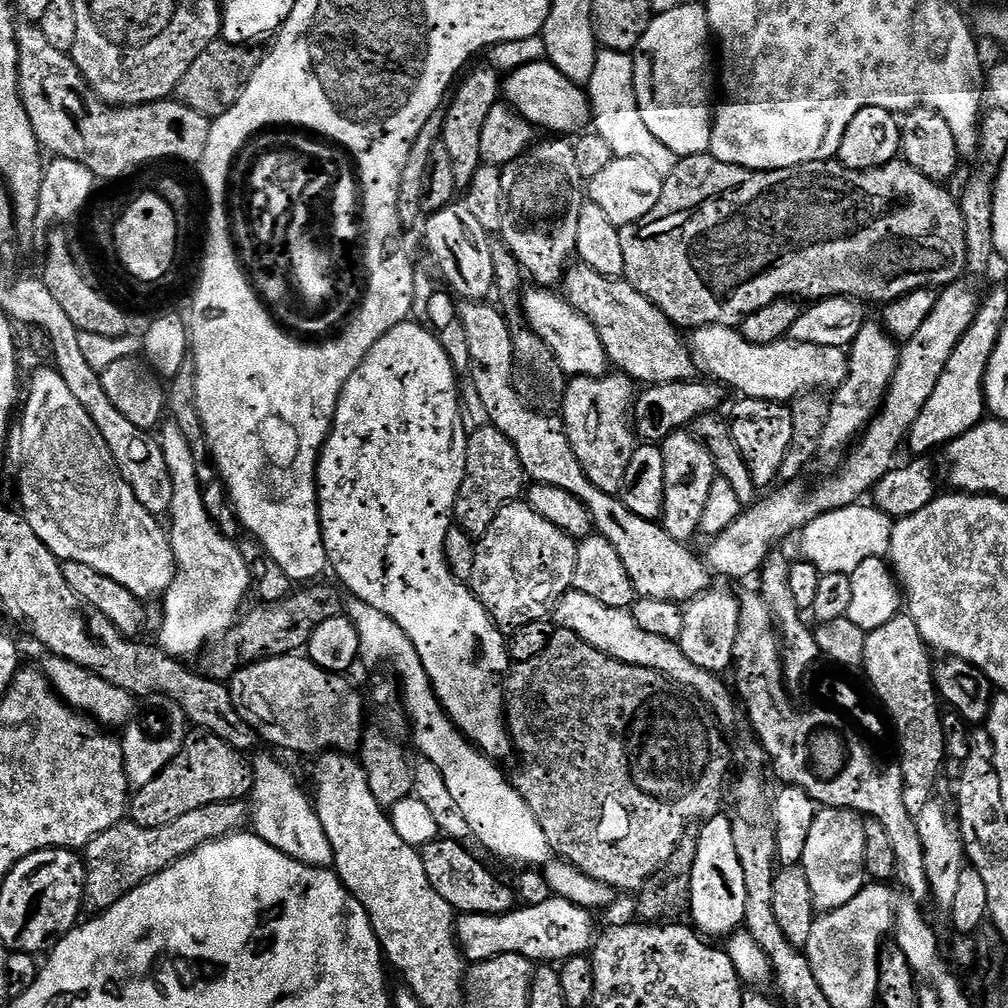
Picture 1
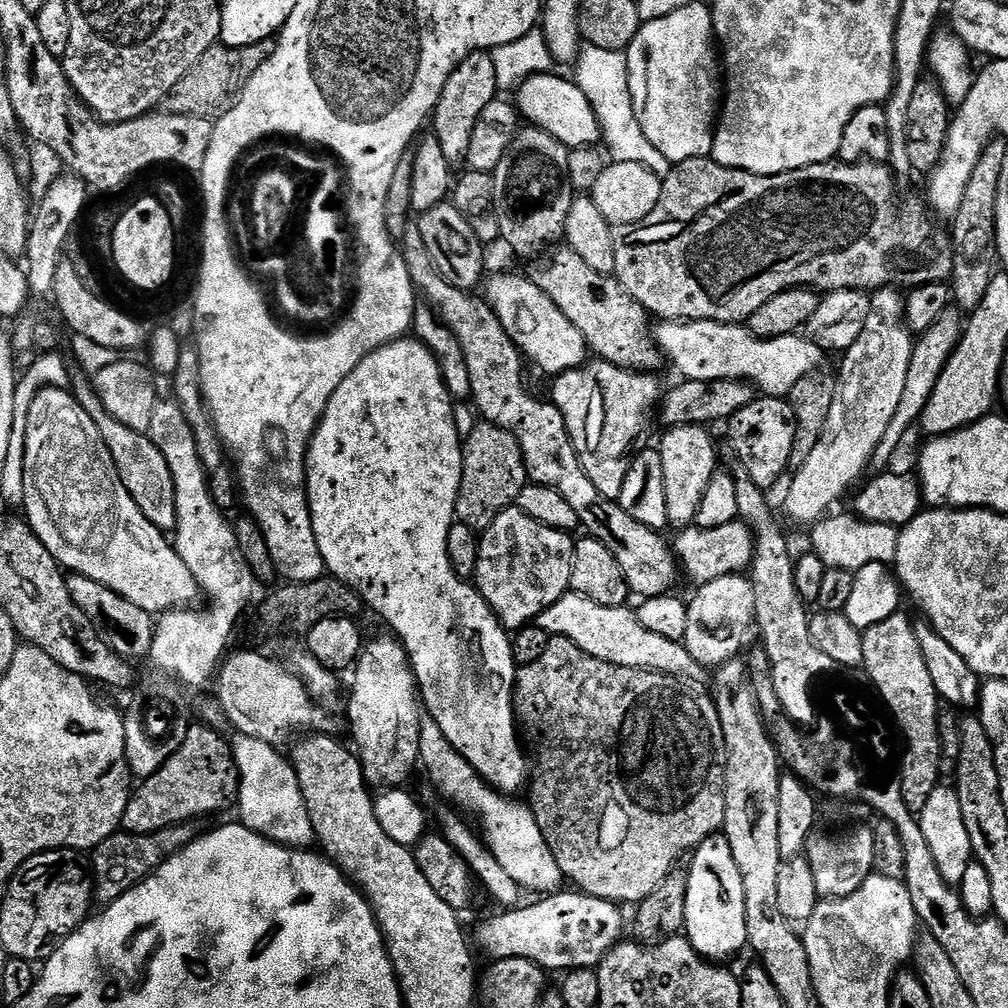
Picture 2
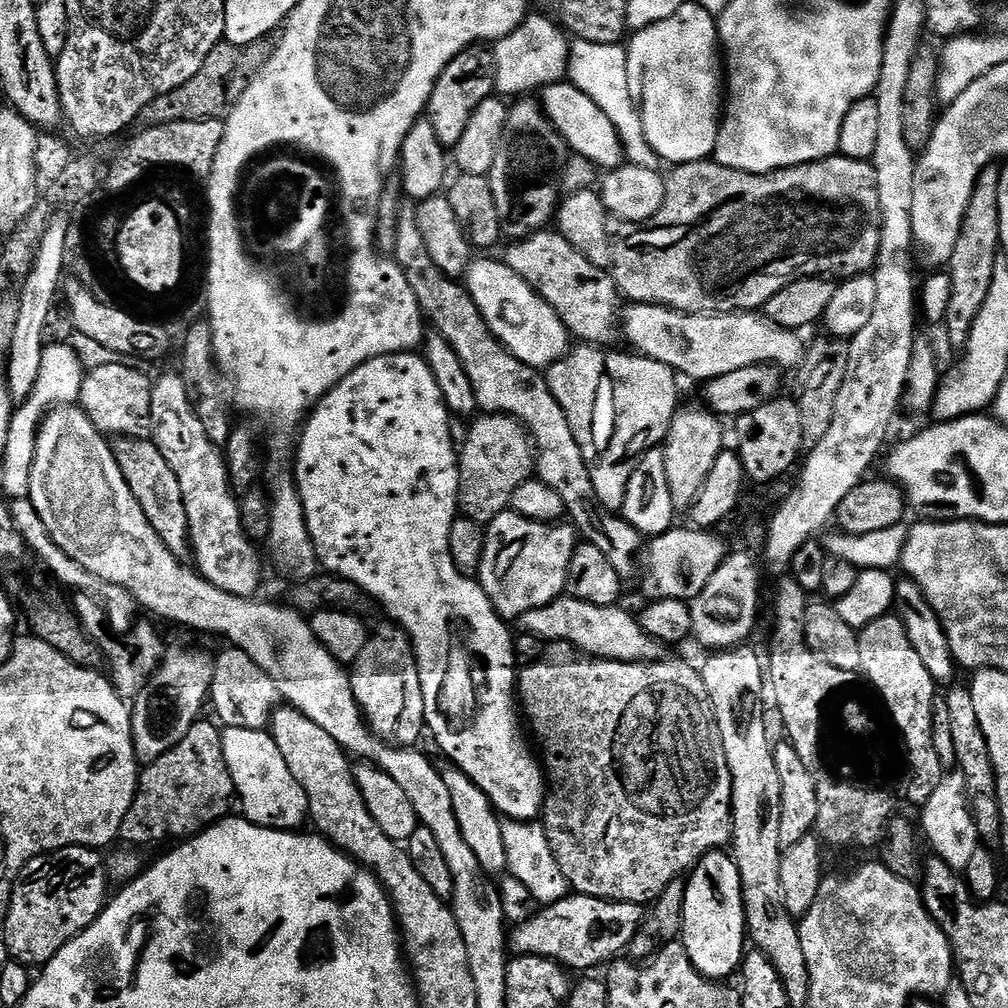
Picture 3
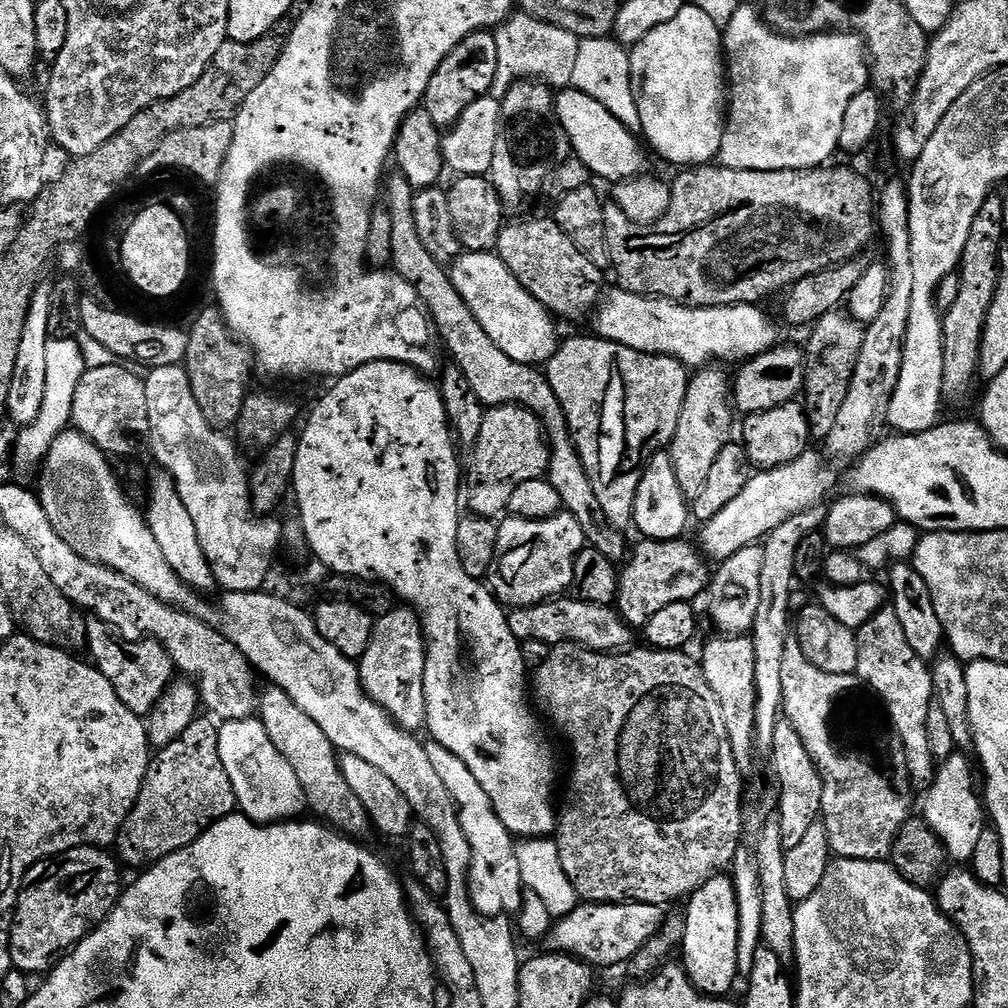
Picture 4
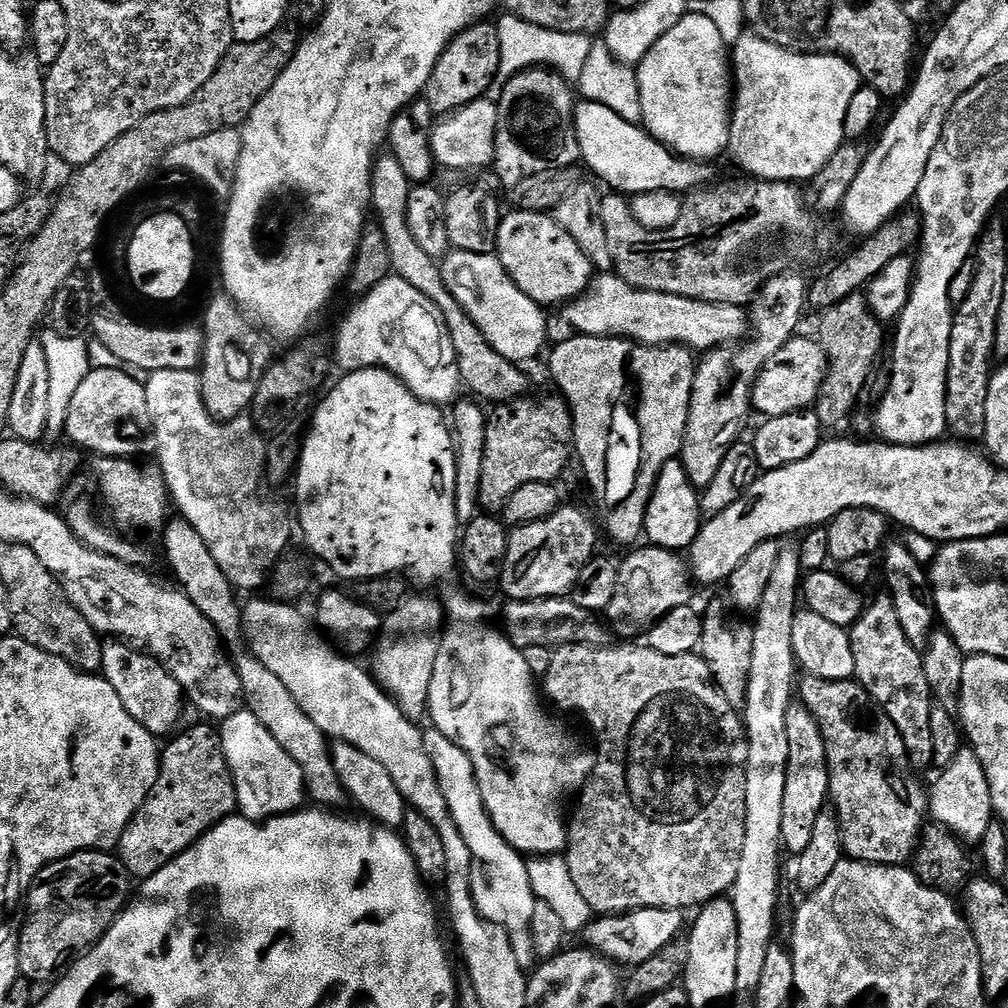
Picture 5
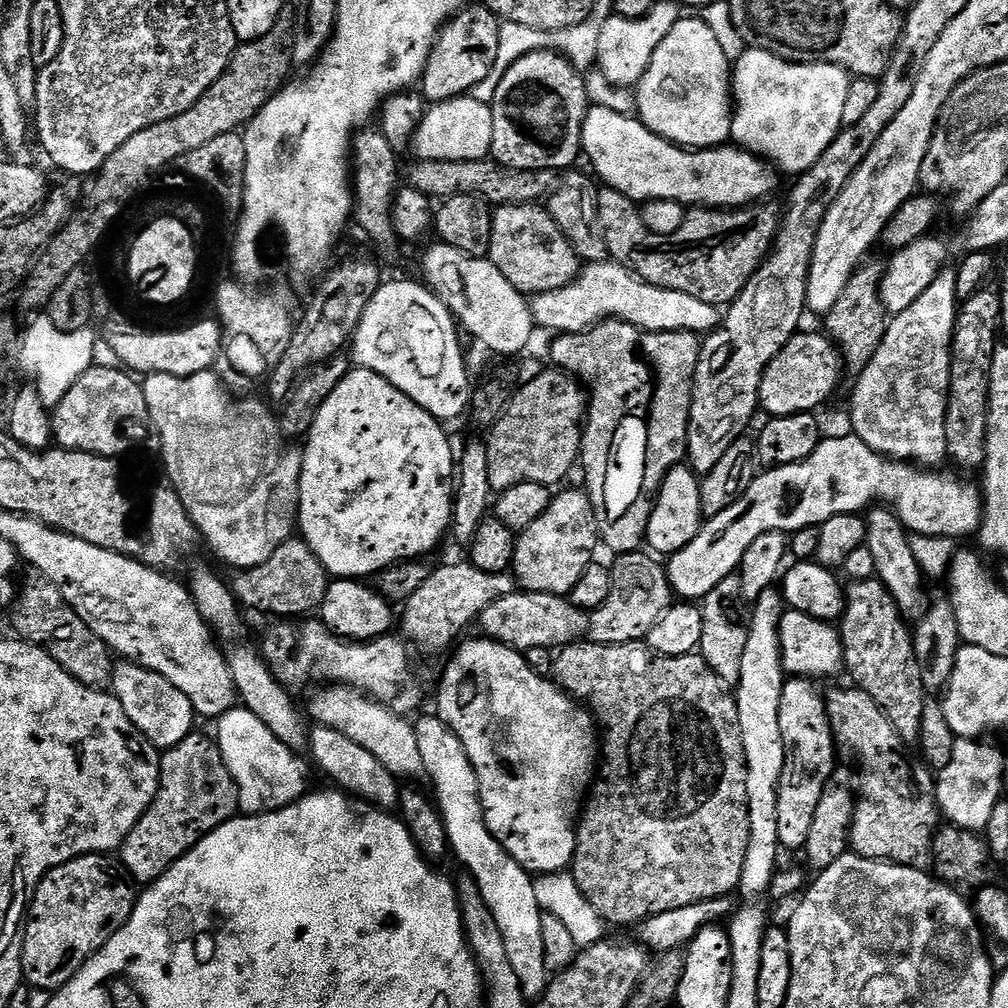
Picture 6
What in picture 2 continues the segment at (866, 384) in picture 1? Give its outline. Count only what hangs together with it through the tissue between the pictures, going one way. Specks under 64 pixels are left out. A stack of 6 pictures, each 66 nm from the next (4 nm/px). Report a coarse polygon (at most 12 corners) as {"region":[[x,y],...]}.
{"region":[[895,287],[871,293],[822,438],[784,512],[815,525],[861,479],[902,400],[913,333]]}

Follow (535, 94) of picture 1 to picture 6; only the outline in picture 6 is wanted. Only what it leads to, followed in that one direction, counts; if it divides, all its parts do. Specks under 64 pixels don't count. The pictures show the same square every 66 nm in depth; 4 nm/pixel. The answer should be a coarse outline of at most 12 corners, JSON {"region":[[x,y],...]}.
{"region":[[589,107],[580,143],[634,202],[731,210],[777,173],[735,146],[685,150]]}

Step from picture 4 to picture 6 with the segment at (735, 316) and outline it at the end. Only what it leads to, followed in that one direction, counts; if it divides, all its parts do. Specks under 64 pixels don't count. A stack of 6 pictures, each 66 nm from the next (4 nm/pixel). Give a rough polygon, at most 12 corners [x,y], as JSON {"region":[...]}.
{"region":[[585,263],[531,297],[535,327],[587,332],[621,320],[711,334],[717,305],[647,284],[625,265]]}

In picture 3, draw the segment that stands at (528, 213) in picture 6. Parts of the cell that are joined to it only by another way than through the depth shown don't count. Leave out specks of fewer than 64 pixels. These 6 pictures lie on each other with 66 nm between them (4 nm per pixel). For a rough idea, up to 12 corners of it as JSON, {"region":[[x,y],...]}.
{"region":[[552,230],[517,239],[506,263],[577,341],[619,341],[622,296]]}

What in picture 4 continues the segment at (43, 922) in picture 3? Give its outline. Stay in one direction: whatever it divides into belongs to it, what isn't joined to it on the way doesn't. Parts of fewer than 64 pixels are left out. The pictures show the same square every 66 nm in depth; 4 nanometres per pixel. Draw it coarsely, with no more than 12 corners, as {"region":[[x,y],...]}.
{"region":[[100,846],[36,863],[12,917],[13,969],[49,973],[116,909]]}

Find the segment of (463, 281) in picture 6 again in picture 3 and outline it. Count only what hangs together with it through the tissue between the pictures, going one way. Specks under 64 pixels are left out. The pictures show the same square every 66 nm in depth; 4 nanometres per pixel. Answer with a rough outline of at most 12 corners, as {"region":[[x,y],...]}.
{"region":[[505,261],[464,285],[496,340],[546,370],[570,350],[551,301]]}

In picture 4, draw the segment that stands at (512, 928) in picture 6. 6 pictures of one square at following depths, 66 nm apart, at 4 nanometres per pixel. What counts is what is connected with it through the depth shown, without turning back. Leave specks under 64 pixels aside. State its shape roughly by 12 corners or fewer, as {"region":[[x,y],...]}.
{"region":[[424,744],[471,846],[468,892],[484,916],[524,901],[515,839],[456,754]]}

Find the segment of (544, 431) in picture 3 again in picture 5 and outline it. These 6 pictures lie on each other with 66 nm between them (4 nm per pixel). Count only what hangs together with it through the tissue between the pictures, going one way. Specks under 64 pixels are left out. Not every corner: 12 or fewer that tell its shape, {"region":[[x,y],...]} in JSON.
{"region":[[377,155],[371,211],[391,271],[438,310],[465,389],[529,391],[528,376],[490,347],[410,234],[414,184]]}

